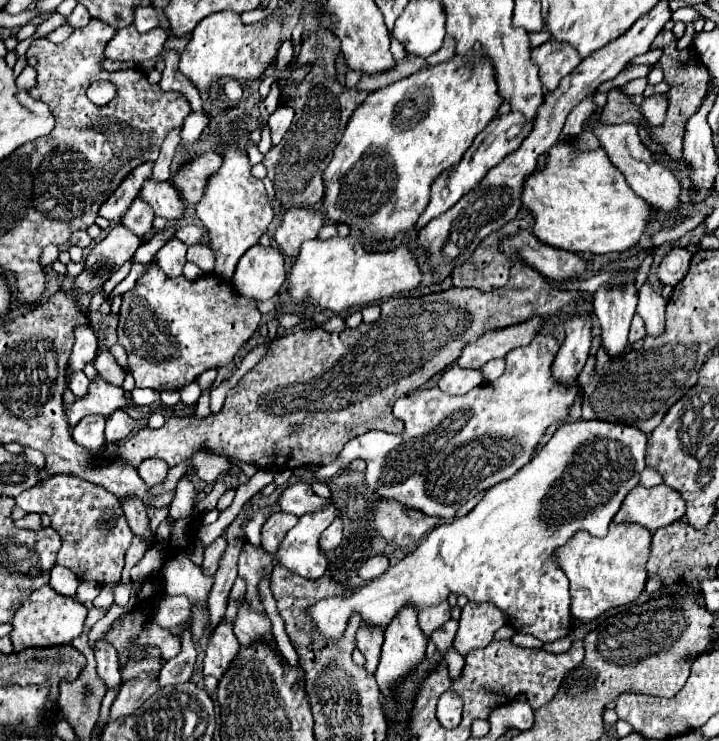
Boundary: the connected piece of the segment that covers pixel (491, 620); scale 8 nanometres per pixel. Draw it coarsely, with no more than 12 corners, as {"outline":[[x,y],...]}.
{"outline":[[466,603],[454,649],[486,647],[506,617],[494,605]]}

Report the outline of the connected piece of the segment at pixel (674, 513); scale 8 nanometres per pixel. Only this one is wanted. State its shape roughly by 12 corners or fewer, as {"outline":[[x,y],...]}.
{"outline":[[664,483],[638,485],[614,523],[654,533],[684,515],[686,503]]}

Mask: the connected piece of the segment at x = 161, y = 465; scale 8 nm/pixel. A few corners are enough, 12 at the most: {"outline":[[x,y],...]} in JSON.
{"outline":[[146,459],[138,465],[140,479],[150,487],[166,479],[168,463]]}

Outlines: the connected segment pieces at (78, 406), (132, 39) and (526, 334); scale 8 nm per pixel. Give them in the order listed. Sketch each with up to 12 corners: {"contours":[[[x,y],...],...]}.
{"contours":[[[96,375],[84,397],[64,407],[68,425],[100,413],[108,417],[116,409],[134,403],[116,387]],[[116,31],[106,59],[142,63],[162,53],[168,33]],[[542,319],[488,331],[462,349],[456,365],[480,369],[486,361],[528,345]]]}

